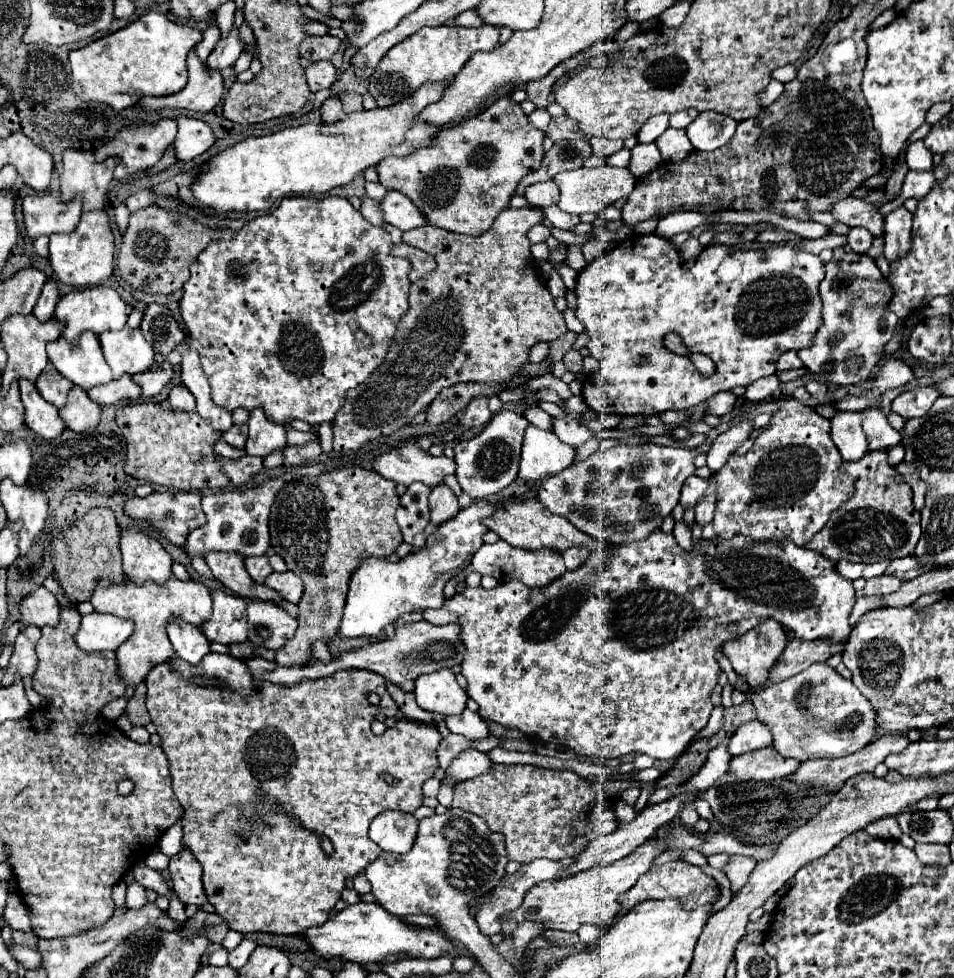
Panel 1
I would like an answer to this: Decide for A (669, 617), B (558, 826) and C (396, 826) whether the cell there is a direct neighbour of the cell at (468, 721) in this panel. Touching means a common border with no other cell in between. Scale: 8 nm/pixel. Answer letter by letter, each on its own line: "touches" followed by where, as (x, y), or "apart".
A: touches (481, 716)
B: apart
C: apart

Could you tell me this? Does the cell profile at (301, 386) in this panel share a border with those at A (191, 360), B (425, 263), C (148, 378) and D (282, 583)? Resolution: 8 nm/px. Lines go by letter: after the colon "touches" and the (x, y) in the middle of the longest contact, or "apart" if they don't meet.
A: touches (201, 365)
B: touches (407, 259)
C: apart
D: apart

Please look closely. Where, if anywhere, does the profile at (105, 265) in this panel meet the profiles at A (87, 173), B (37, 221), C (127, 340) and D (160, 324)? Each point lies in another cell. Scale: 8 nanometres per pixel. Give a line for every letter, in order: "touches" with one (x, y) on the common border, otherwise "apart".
A: touches (94, 210)
B: touches (71, 232)
C: apart
D: apart

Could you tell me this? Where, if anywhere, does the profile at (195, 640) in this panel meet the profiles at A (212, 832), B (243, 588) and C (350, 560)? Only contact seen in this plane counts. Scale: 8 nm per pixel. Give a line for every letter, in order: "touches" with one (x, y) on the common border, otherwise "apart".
A: touches (192, 663)
B: apart
C: apart

